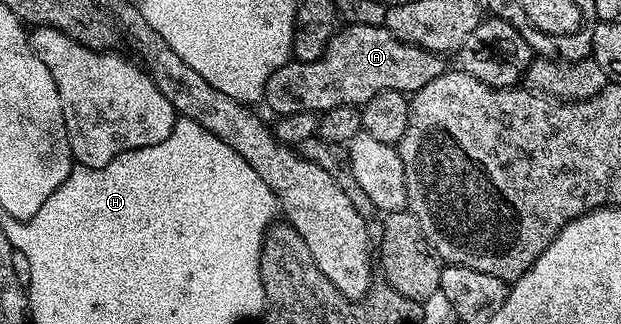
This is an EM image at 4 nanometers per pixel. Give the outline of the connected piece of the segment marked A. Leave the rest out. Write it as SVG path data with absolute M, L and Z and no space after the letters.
M348 24L336 31L319 60L303 64L297 59L292 59L288 64L277 69L265 86L262 103L268 104L275 111L276 117L281 117L298 112L322 114L334 108L362 106L366 100L373 98L373 94L381 94L381 90L414 94L417 90L421 90L421 86L433 82L433 78L437 78L445 71L443 60L444 57L438 52L430 52L401 42L385 27Z

